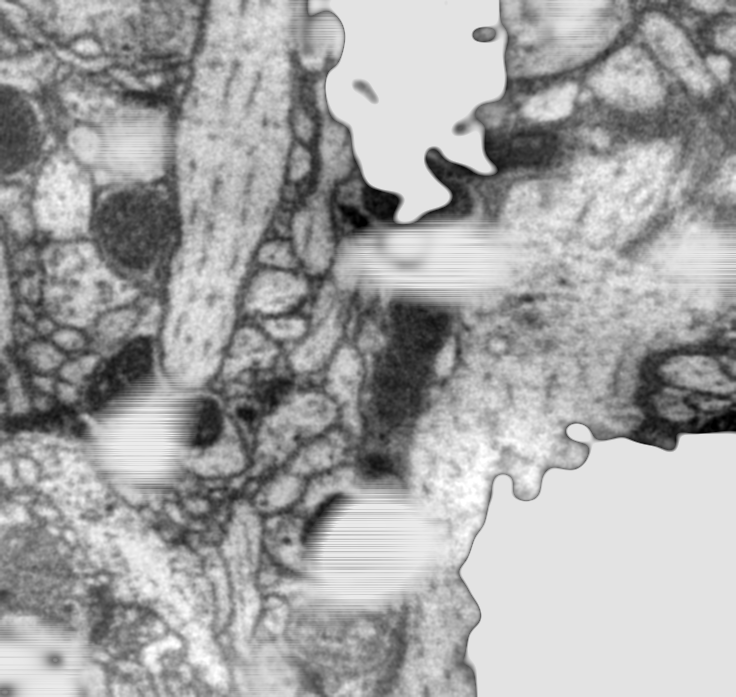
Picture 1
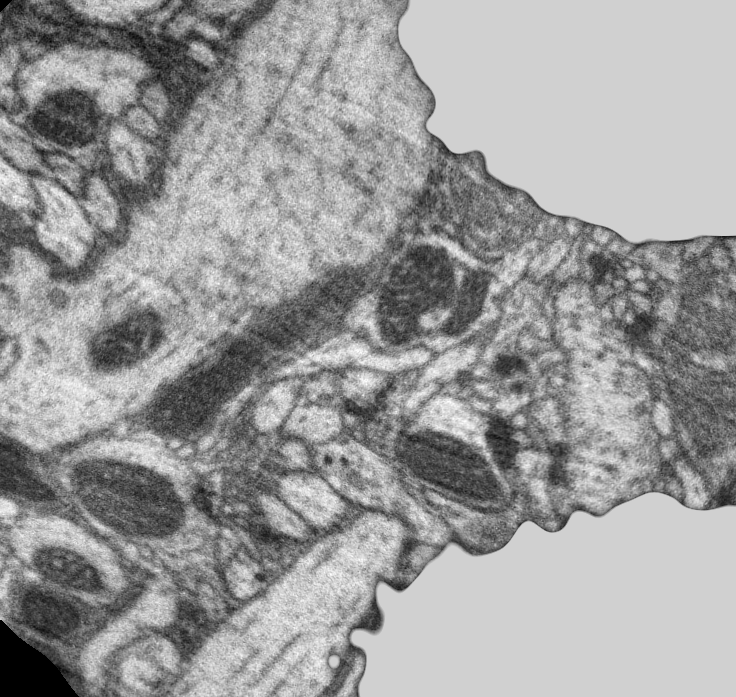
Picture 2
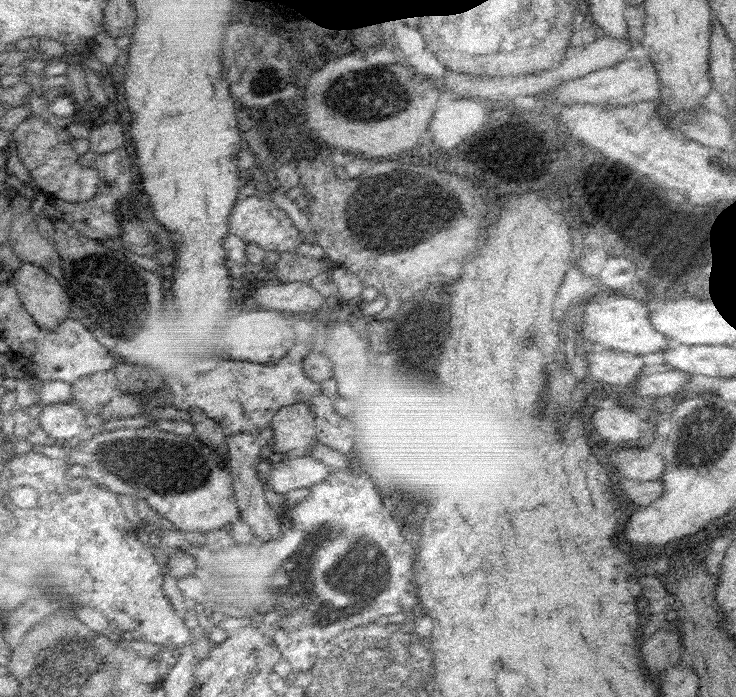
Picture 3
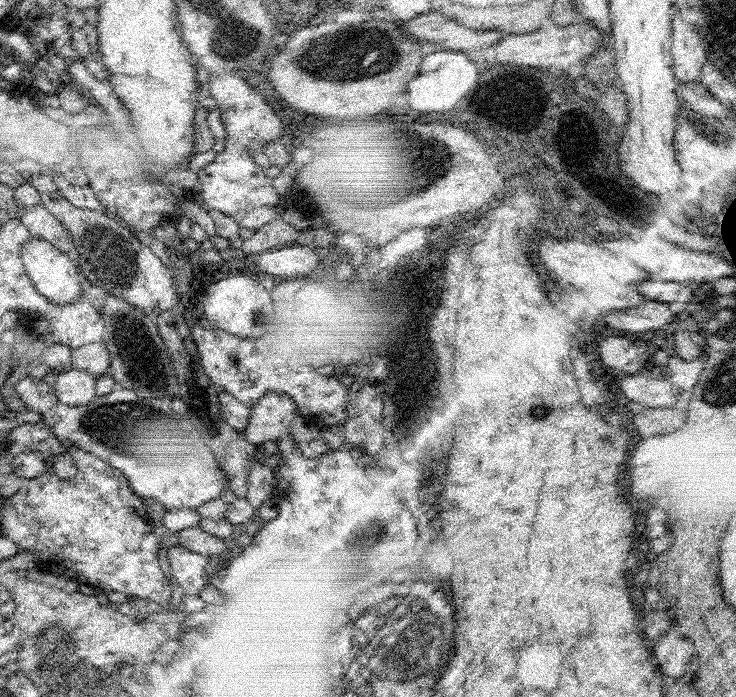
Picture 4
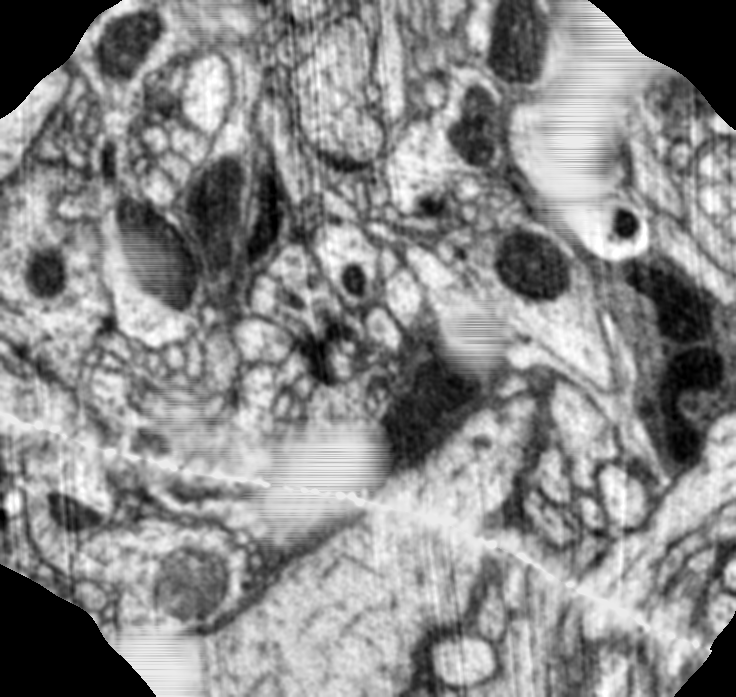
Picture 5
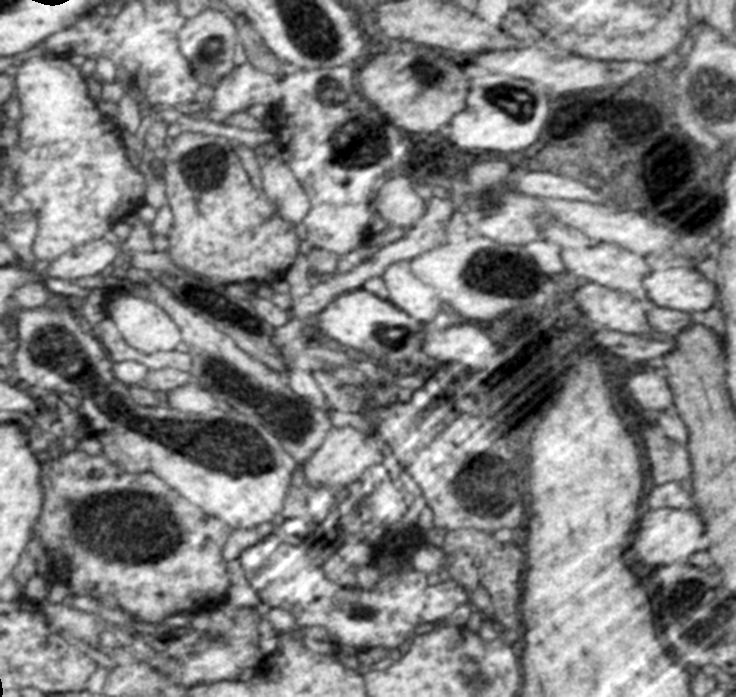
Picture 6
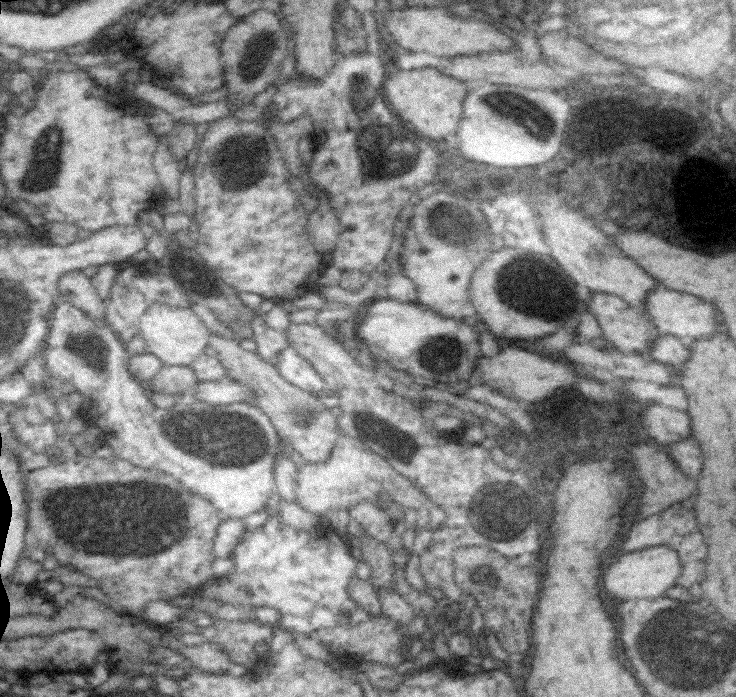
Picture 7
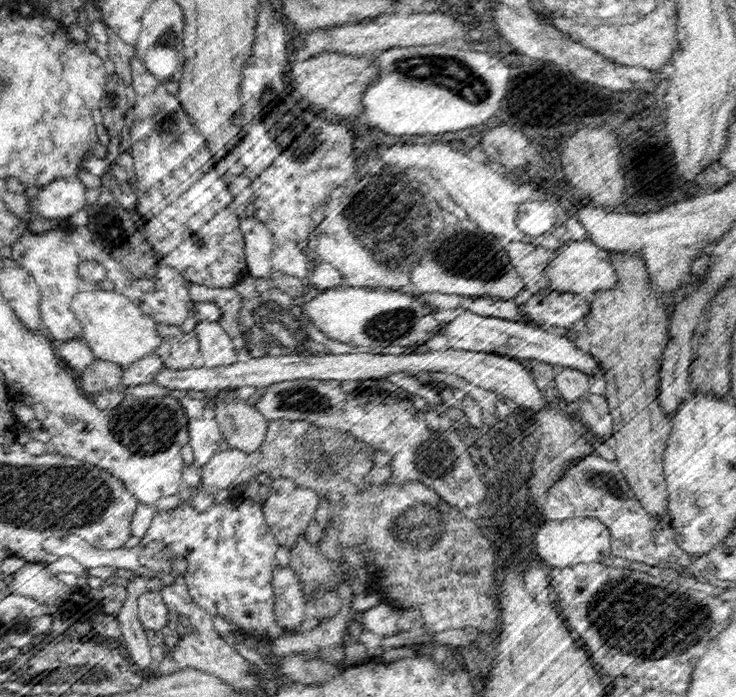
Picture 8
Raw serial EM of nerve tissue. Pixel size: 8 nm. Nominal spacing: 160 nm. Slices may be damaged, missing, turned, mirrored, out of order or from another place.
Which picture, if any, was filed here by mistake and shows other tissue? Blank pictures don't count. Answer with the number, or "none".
none

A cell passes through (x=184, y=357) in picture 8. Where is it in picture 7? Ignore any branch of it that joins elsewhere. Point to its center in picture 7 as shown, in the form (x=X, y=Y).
(x=270, y=341)

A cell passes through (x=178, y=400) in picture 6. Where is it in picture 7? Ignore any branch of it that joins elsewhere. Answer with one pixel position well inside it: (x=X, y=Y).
(x=225, y=390)

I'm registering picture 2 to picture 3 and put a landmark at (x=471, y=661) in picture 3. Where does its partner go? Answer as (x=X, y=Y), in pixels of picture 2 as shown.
(x=415, y=105)

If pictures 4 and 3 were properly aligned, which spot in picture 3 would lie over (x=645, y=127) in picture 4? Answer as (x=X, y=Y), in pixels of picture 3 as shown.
(x=674, y=174)

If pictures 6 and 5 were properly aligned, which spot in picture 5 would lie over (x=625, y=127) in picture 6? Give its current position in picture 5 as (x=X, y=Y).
(x=681, y=318)

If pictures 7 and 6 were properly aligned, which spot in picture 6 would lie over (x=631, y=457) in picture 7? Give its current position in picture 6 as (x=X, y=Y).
(x=608, y=429)

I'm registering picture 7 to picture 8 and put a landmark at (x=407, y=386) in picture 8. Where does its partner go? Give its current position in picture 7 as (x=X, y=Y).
(x=473, y=443)

